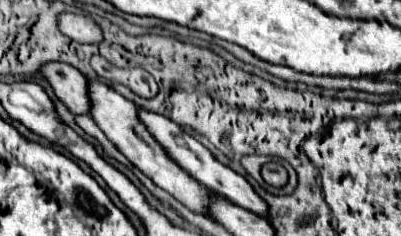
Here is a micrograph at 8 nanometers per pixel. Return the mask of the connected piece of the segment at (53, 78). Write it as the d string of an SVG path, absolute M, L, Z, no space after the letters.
M58 61L46 63L42 67L42 75L74 115L88 115L92 109L92 99L88 95L88 77L84 77L76 67Z

